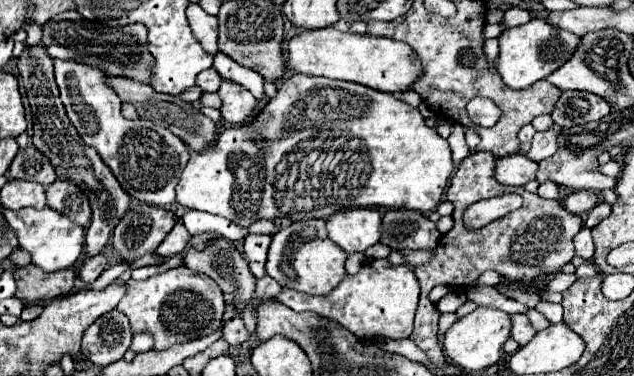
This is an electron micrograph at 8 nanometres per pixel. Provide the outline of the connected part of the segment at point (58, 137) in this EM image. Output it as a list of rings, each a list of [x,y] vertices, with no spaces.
[[[25,43],[25,49],[17,59],[17,69],[23,79],[25,95],[31,105],[33,145],[41,153],[47,153],[51,165],[55,165],[55,173],[59,179],[79,185],[79,189],[83,189],[83,193],[87,193],[87,197],[89,197],[93,217],[91,217],[91,225],[89,225],[87,237],[85,237],[85,257],[95,257],[97,253],[103,251],[105,243],[109,241],[111,231],[115,229],[115,225],[119,223],[123,213],[129,209],[129,195],[121,189],[119,181],[115,179],[111,169],[107,169],[107,165],[103,163],[99,153],[93,147],[85,145],[85,141],[79,137],[77,129],[71,125],[69,117],[65,115],[65,107],[59,99],[59,91],[57,91],[55,77],[53,77],[53,59],[47,55],[45,47],[41,43],[37,43],[33,47]]]

